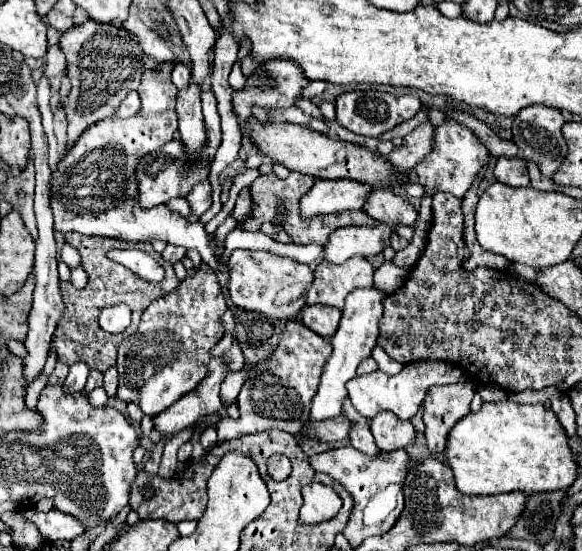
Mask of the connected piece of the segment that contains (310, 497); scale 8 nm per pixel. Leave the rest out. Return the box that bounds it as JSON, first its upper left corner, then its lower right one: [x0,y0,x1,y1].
[298,483,342,525]

